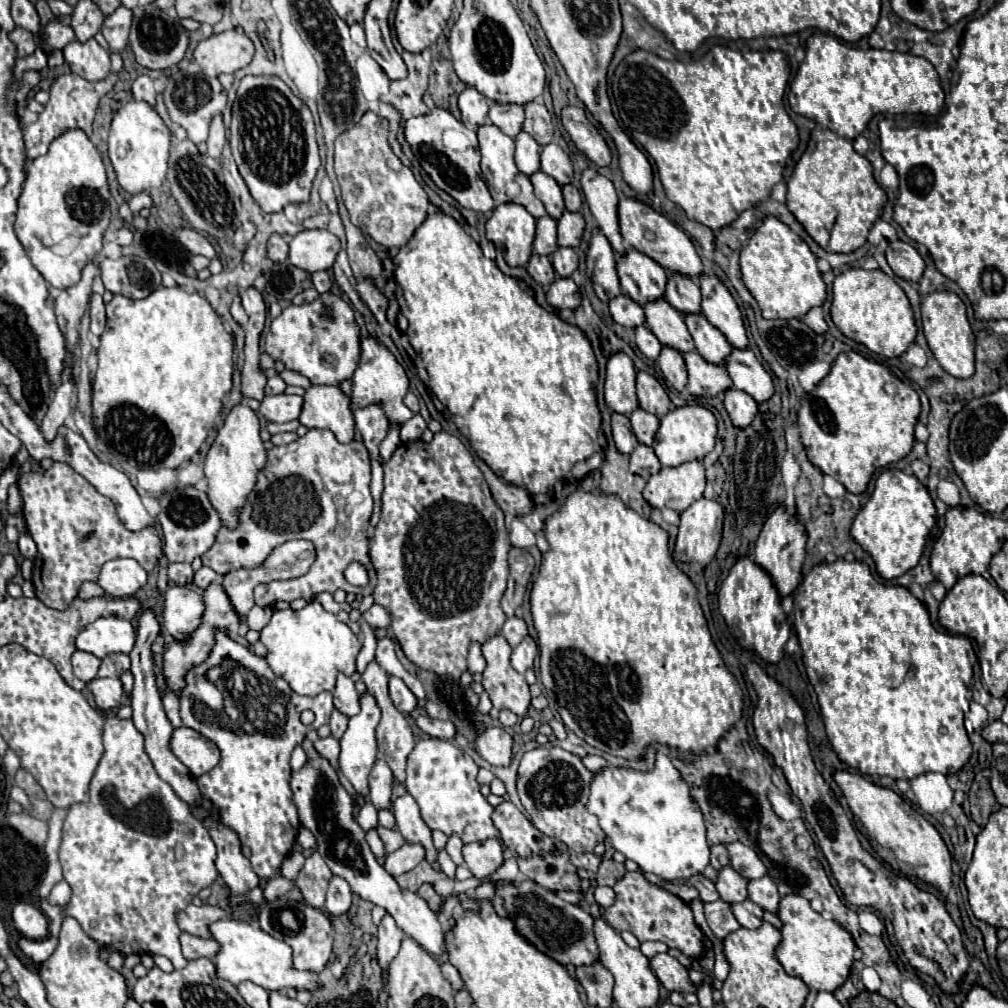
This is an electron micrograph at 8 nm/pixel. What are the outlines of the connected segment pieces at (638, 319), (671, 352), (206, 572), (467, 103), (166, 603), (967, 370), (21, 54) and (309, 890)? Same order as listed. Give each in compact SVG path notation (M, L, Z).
M627 294L615 296L609 302L609 312L617 324L627 326L627 328L635 328L645 322L645 314L643 314L641 304L635 304L635 300L631 300Z
M663 346L661 354L657 358L657 364L663 372L663 378L669 386L673 386L677 392L681 392L687 384L687 370L683 354L671 346Z
M203 566L199 572L195 572L195 584L199 586L199 588L207 588L211 582L215 582L217 580L217 574L211 570L211 568L207 568L207 566Z
M467 86L461 94L459 94L459 110L463 116L469 118L469 122L473 122L475 126L485 124L487 120L487 110L489 110L489 100L479 94L475 88Z
M171 586L163 600L163 624L175 640L191 640L203 622L203 596L187 586Z
M933 292L921 304L921 316L927 344L943 366L943 370L955 378L971 378L975 372L975 334L967 320L963 300L953 292Z
M15 28L11 32L11 42L17 46L17 58L25 58L29 54L35 52L35 40L33 40L33 34L23 30L23 28Z
M313 852L305 860L305 866L301 868L295 884L301 890L301 894L305 896L309 906L321 908L325 902L325 892L327 892L329 880L331 880L331 870L327 868L327 864L319 856L319 852Z

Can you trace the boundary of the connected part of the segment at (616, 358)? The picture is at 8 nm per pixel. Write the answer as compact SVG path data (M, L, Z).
M617 352L607 362L605 402L619 414L631 414L639 404L635 396L635 366L625 352Z

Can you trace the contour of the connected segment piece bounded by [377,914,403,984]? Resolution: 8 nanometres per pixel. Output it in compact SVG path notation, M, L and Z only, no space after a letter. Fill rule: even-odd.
M387 914L379 924L379 940L377 940L377 962L383 970L383 982L389 980L389 964L397 956L399 946L403 940L403 932L397 928L391 914Z

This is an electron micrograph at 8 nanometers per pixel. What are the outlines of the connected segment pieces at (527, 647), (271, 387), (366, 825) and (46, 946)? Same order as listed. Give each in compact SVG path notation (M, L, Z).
M525 636L525 640L513 648L513 656L511 656L511 664L517 672L525 674L525 670L533 668L533 662L539 654L539 648L537 648L537 642L531 638L531 636Z
M277 374L273 378L267 380L267 386L265 386L265 394L281 394L283 390L287 388L287 384L283 382L283 378Z
M365 802L365 804L361 806L361 812L359 812L357 822L359 822L359 826L361 826L365 832L379 826L379 822L377 822L377 810L375 810L375 806L373 806L371 802Z
M47 936L45 940L27 940L27 938L19 938L19 948L37 964L45 962L57 948L59 940L55 936Z

